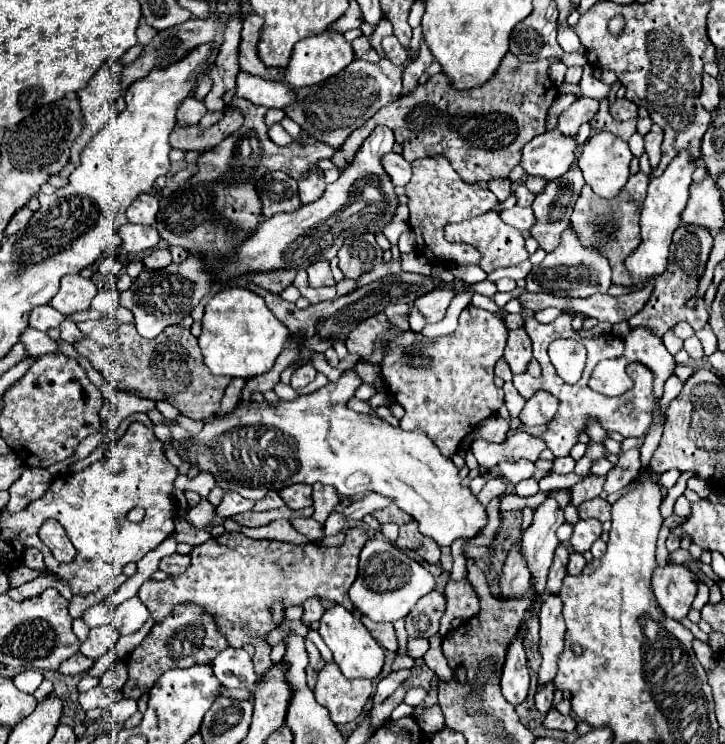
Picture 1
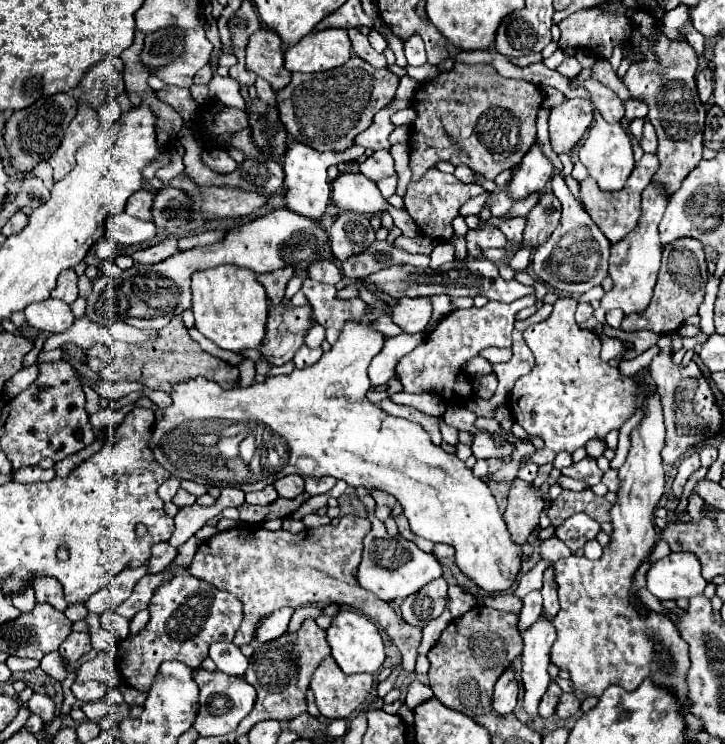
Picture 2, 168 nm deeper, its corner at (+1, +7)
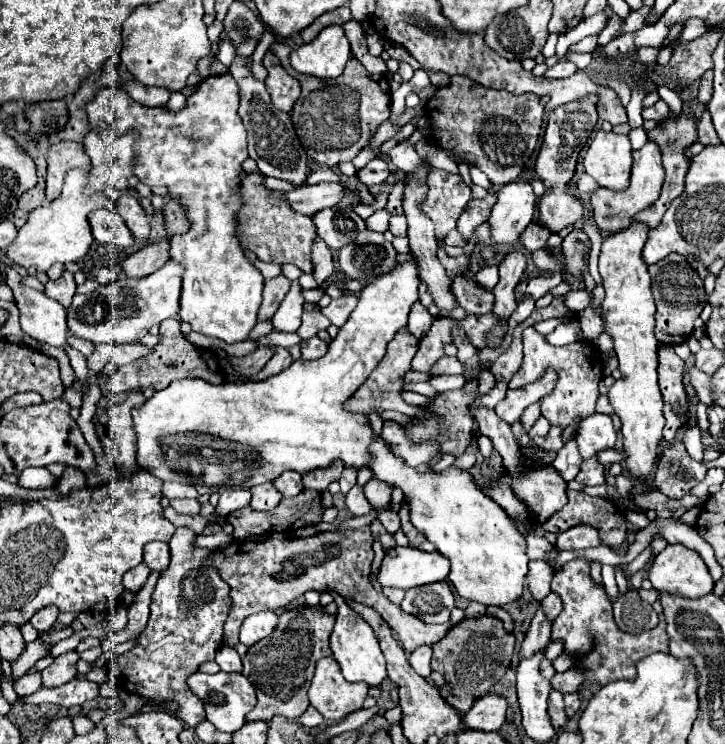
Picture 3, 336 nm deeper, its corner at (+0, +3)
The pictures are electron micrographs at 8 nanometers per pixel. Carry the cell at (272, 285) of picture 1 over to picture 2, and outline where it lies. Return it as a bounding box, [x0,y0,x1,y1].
[257,267,293,305]

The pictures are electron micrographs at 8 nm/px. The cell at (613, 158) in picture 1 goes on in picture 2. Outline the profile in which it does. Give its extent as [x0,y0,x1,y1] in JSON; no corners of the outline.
[579,117,633,191]

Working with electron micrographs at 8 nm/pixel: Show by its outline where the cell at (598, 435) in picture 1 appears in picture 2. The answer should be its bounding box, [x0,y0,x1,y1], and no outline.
[585,439,607,459]

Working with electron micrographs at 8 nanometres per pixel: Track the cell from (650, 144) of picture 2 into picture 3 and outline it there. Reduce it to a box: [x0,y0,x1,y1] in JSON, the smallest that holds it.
[628,127,648,149]

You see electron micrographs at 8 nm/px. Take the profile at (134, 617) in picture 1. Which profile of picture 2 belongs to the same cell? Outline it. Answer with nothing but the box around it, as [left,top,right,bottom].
[101,611,129,641]

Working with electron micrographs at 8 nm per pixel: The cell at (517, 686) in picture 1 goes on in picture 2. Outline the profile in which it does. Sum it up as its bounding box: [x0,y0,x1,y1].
[491,667,519,715]

